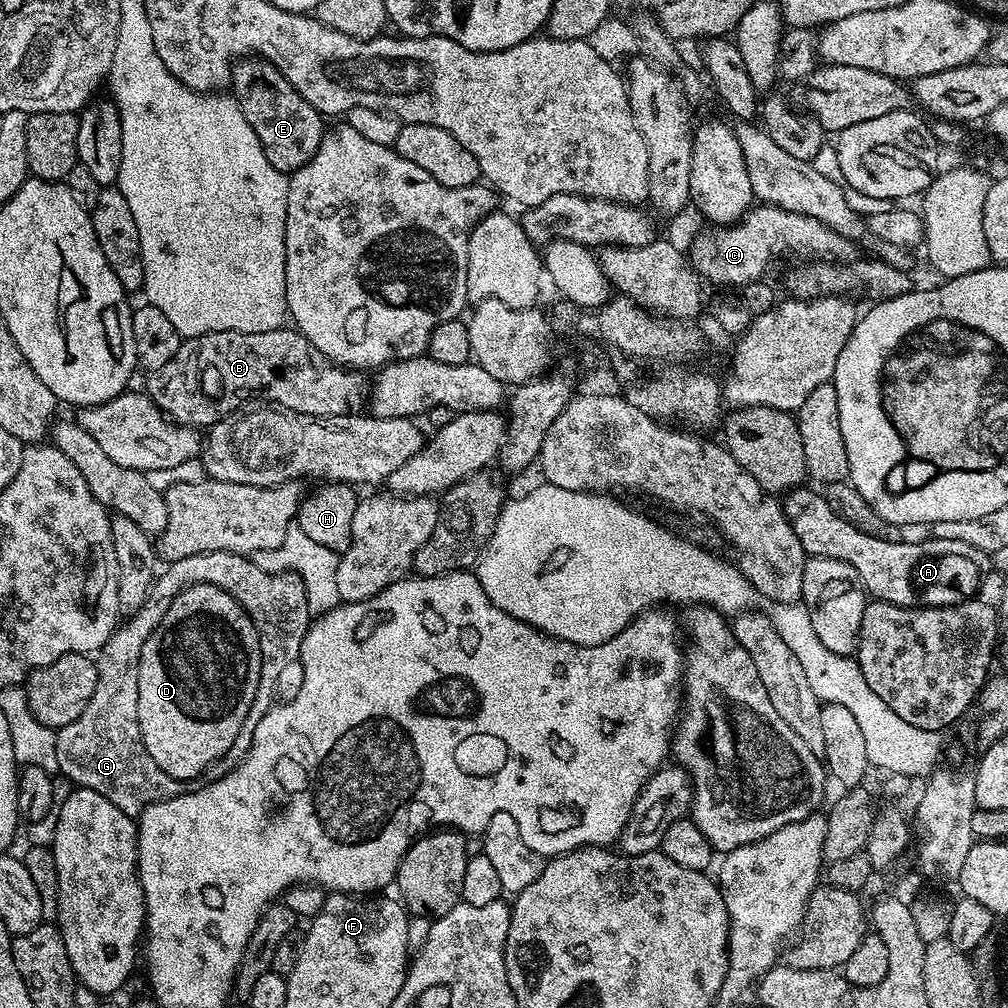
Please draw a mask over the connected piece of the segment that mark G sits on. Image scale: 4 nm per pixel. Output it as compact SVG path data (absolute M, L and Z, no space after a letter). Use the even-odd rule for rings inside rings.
M121 623L117 627L112 637L101 646L99 652L95 653L94 659L96 669L98 670L98 686L94 686L94 694L90 694L90 702L86 702L86 710L82 710L82 714L78 714L78 718L74 718L74 722L70 722L70 726L62 726L56 732L59 775L62 774L66 779L73 780L71 783L75 787L89 788L98 794L102 794L102 798L114 802L114 806L118 806L118 810L122 810L133 818L139 817L147 804L153 804L155 800L165 800L171 796L176 796L176 784L172 784L172 780L164 780L164 776L160 776L158 762L154 762L154 758L150 758L146 746L136 746L136 742L142 742L142 730L138 726L138 718L132 718L132 716L130 718L122 718L124 716L122 710L126 710L122 694L130 692L130 694L138 696L136 676L134 674L126 676L120 672L122 658L126 654L135 655L139 653L140 647L145 644L145 639L149 636L151 629L150 624ZM132 756L138 756L138 760L142 760L142 764L138 764L138 768L142 766L142 772L128 772Z

